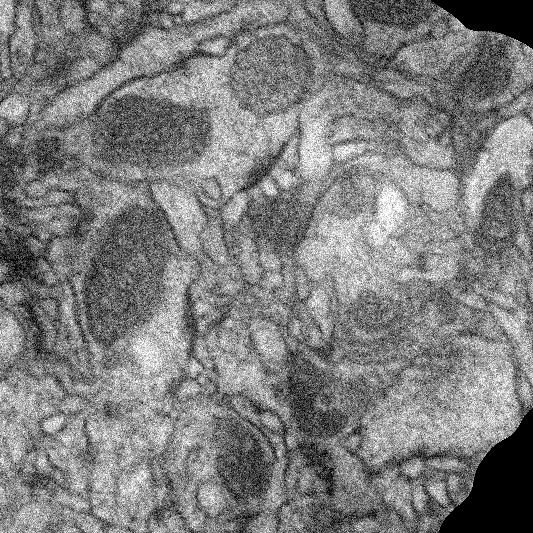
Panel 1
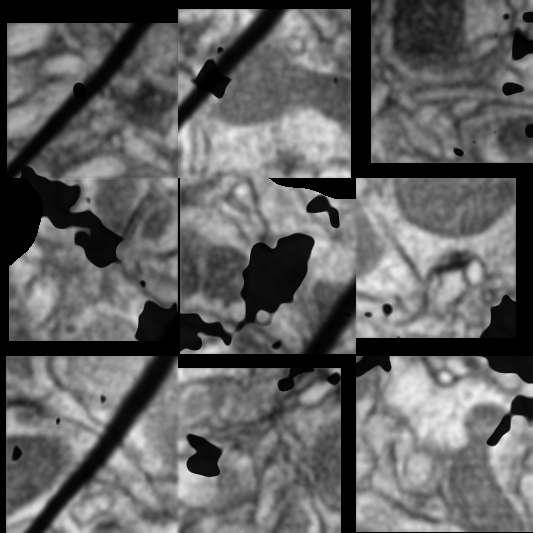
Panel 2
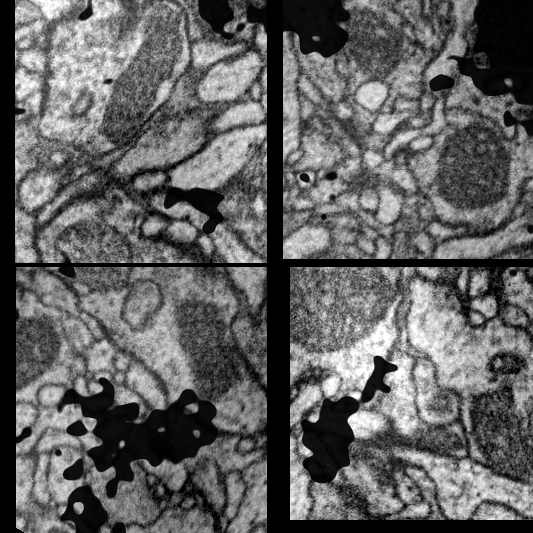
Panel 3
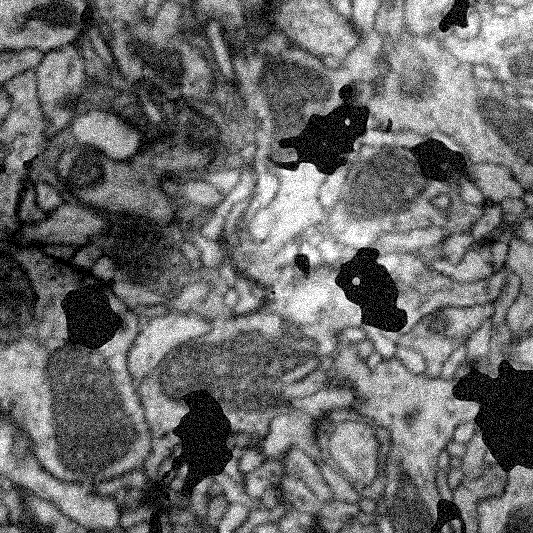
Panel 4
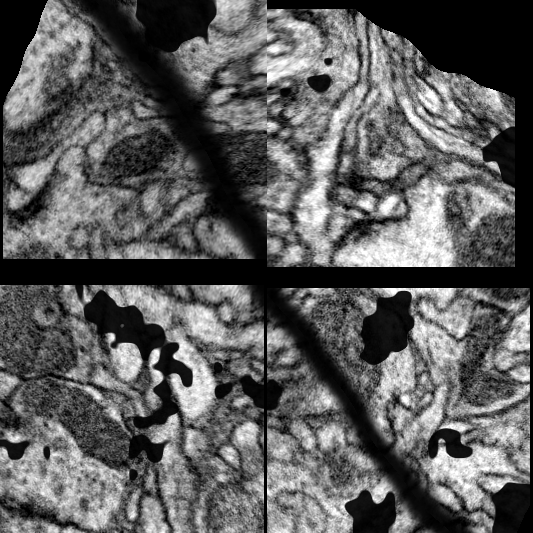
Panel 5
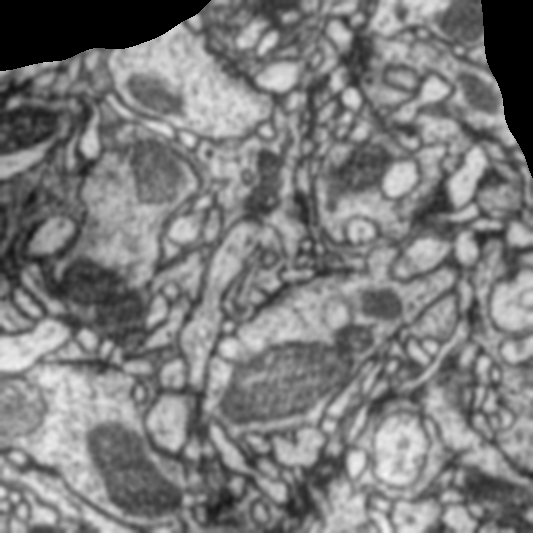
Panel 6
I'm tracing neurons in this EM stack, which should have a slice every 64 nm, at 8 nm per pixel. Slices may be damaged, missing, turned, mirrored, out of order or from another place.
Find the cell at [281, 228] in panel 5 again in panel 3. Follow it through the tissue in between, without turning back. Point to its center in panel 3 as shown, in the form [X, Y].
[438, 232]

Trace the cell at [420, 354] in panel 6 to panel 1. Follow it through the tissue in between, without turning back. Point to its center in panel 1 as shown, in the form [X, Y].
[71, 404]

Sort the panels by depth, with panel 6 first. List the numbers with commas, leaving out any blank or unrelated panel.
6, 1, 4, 2, 3, 5

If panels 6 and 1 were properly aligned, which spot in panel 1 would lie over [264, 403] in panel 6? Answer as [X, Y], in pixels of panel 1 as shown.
[117, 252]

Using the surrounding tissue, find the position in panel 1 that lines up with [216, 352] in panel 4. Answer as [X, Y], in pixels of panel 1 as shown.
[156, 267]

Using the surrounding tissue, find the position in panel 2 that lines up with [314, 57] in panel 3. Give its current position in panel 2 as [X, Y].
[295, 335]

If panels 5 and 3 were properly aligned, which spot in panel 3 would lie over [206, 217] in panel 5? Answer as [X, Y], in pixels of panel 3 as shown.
[320, 122]

